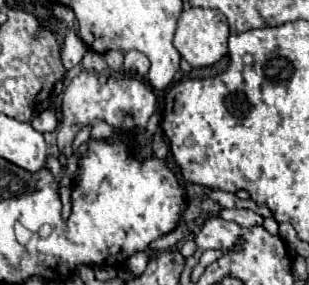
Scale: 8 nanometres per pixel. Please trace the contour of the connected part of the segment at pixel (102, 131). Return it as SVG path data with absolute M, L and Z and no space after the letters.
M100 122L92 127L91 139L108 139L112 138L112 134L114 138L116 135L112 127L106 124L106 122Z

